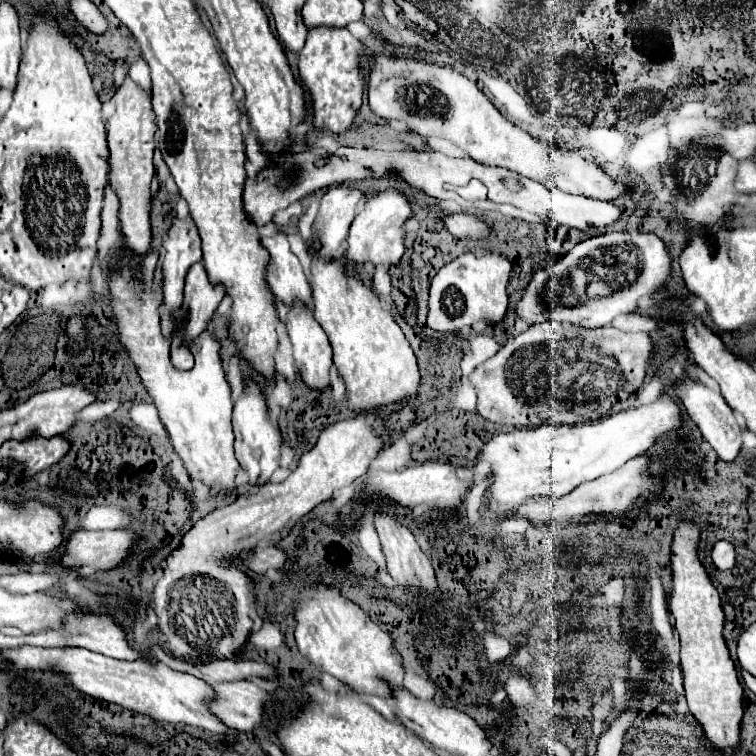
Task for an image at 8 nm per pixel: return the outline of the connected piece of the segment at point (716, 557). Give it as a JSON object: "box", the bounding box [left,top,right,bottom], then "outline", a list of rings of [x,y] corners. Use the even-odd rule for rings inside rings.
{"box":[712,540,736,570],"outline":[[[726,540],[716,542],[716,546],[712,550],[712,560],[714,560],[716,568],[720,568],[720,570],[734,568],[736,566],[736,550],[734,550],[734,544],[730,544]]]}

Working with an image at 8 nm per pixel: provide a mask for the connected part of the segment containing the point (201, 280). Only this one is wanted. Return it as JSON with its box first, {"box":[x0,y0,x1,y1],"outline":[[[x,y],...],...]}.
{"box":[172,262,224,370],"outline":[[[196,262],[188,274],[186,274],[186,286],[184,286],[184,324],[182,324],[182,330],[178,330],[178,334],[174,336],[174,346],[172,346],[172,364],[178,368],[178,370],[190,370],[194,366],[194,358],[188,350],[188,344],[208,326],[214,310],[218,308],[220,300],[224,296],[224,286],[218,286],[218,284],[212,284],[208,280],[208,274],[202,266],[202,262]]]}

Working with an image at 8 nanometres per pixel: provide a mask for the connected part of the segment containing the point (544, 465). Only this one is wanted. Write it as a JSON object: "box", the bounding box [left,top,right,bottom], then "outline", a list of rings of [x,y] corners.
{"box":[478,396,680,506],"outline":[[[662,396],[652,404],[606,416],[600,422],[596,420],[578,426],[546,424],[540,428],[520,428],[508,434],[498,434],[478,456],[490,462],[490,472],[494,476],[494,482],[488,488],[488,498],[498,506],[524,504],[534,496],[562,498],[580,484],[610,474],[628,460],[644,454],[658,436],[676,430],[680,424],[680,406],[670,396]]]}

